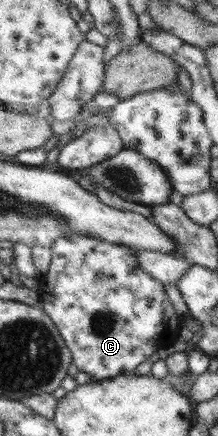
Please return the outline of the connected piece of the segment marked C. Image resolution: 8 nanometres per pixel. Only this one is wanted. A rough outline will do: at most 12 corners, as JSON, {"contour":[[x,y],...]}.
{"contour":[[50,247],[38,299],[97,382],[174,344],[183,317],[139,249]]}

